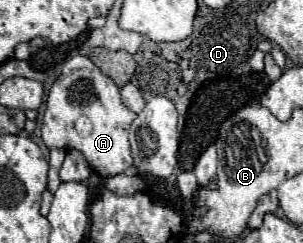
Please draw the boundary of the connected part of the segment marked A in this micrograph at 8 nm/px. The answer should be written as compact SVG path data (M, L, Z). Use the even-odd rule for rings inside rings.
M78 54L64 64L62 74L50 88L42 120L42 140L50 150L78 150L98 176L108 178L132 166L128 130L134 118L136 114L122 104L120 90L114 82L106 78L90 58Z

